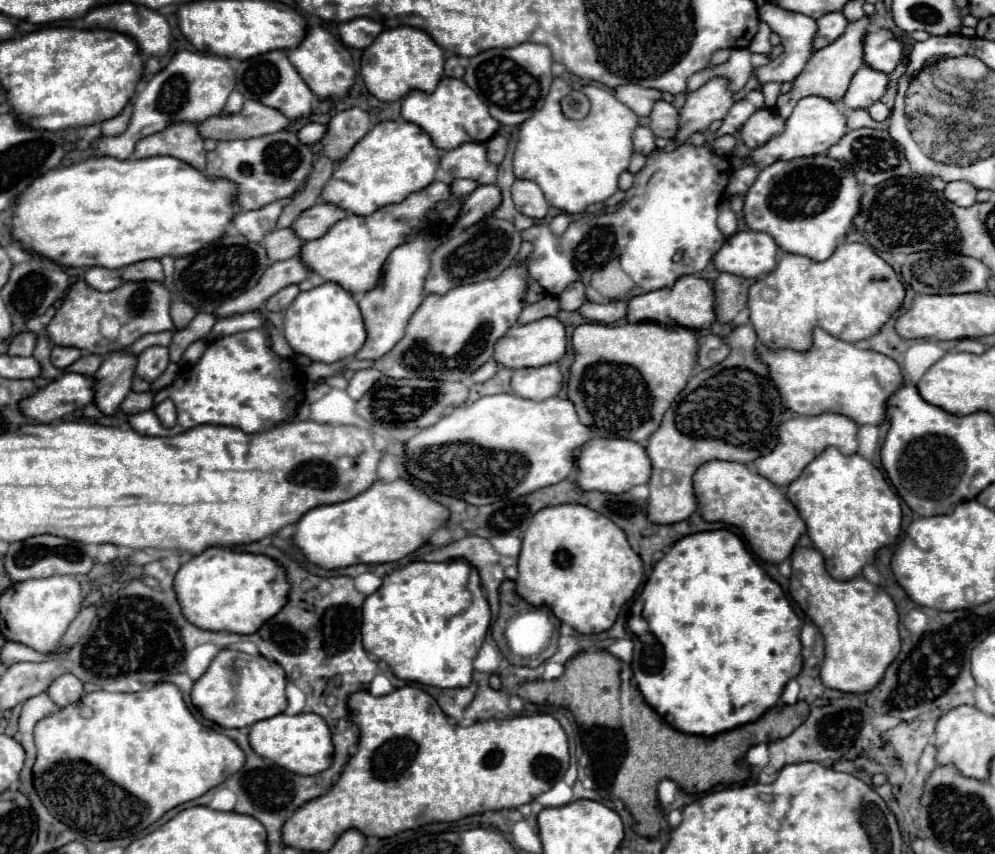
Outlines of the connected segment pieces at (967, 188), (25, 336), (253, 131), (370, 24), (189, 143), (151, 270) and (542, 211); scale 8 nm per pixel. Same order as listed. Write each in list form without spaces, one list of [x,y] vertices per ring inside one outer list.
[[[953,181],[953,183],[947,183],[943,193],[955,205],[971,205],[971,203],[975,203],[977,189],[967,181]]]
[[[25,331],[25,333],[19,333],[11,345],[9,345],[9,355],[19,355],[19,357],[29,357],[35,349],[35,333],[31,331]]]
[[[245,101],[243,111],[235,115],[215,115],[199,125],[199,135],[203,139],[249,139],[259,135],[269,135],[285,129],[293,121],[281,115],[271,107],[263,107],[263,103]]]
[[[361,17],[361,19],[353,19],[347,23],[339,25],[339,37],[343,39],[343,43],[347,47],[353,49],[365,49],[375,41],[375,35],[379,35],[383,31],[383,23]]]
[[[189,123],[169,125],[161,133],[143,137],[133,151],[135,159],[147,159],[157,155],[169,155],[185,161],[197,171],[205,171],[207,151],[203,149],[203,139],[197,135],[195,125],[189,125]]]
[[[157,259],[127,265],[127,267],[119,269],[119,273],[121,273],[123,281],[159,281],[159,283],[165,283],[163,265]]]
[[[517,179],[513,189],[511,189],[511,193],[513,193],[515,207],[523,215],[527,215],[531,219],[543,219],[547,215],[549,205],[547,205],[541,189],[533,181],[521,181],[521,179]]]

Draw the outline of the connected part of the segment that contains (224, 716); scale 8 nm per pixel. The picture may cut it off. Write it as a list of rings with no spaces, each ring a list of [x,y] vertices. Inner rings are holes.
[[[231,649],[219,651],[203,677],[195,681],[191,701],[201,711],[201,715],[221,727],[249,727],[257,721],[283,713],[287,709],[287,679],[283,671],[263,657],[253,657],[253,661],[249,661],[249,665],[243,665],[241,669],[241,665],[235,665],[235,655],[237,653]],[[235,669],[241,669],[241,673],[237,673]]]

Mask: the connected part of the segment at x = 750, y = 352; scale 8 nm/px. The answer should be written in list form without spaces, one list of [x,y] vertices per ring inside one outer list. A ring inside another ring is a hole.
[[[749,325],[735,327],[725,337],[725,341],[731,345],[729,357],[723,363],[703,369],[689,379],[687,387],[677,395],[673,405],[667,409],[661,427],[647,441],[647,453],[653,463],[653,475],[649,481],[651,495],[647,509],[649,509],[649,519],[653,523],[661,523],[661,525],[679,523],[689,519],[697,511],[699,501],[693,489],[693,475],[701,465],[715,459],[747,465],[771,453],[775,449],[775,443],[779,443],[779,423],[787,409],[783,405],[779,389],[773,385],[769,367],[763,363],[759,355],[755,331]]]

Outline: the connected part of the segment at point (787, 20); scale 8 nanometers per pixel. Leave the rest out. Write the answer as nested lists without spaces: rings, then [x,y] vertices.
[[[765,3],[763,7],[759,7],[759,17],[777,33],[777,35],[783,35],[783,53],[777,57],[777,59],[771,59],[767,65],[763,67],[757,67],[753,71],[755,79],[759,83],[785,83],[785,81],[793,81],[805,67],[805,63],[809,61],[811,57],[811,49],[813,49],[813,37],[817,33],[817,23],[815,19],[807,17],[807,15],[801,15],[801,13],[791,13],[791,11],[785,11],[781,9],[779,5],[773,5],[773,3]]]

